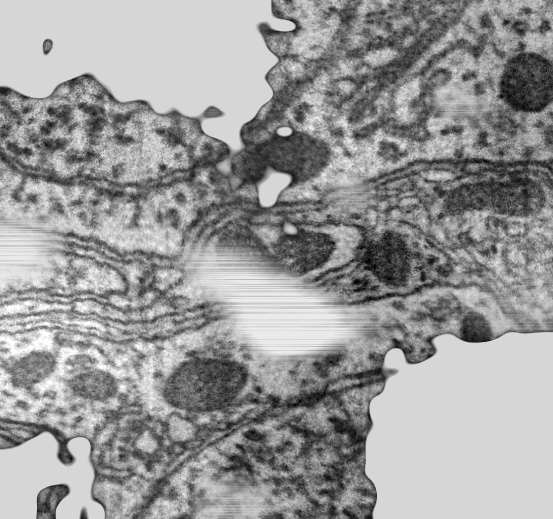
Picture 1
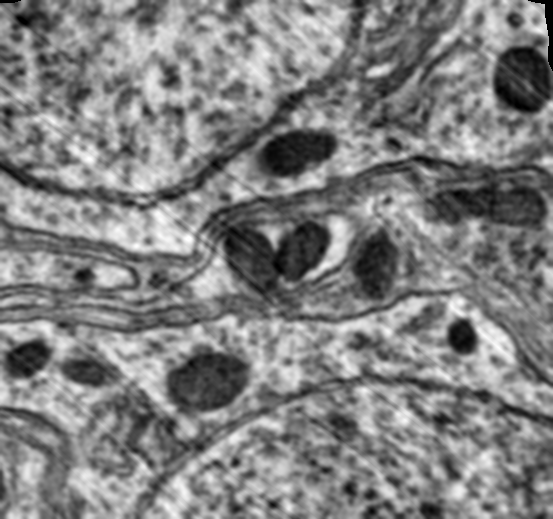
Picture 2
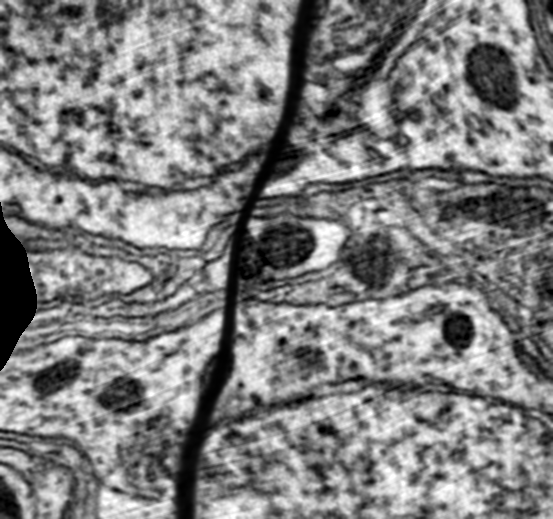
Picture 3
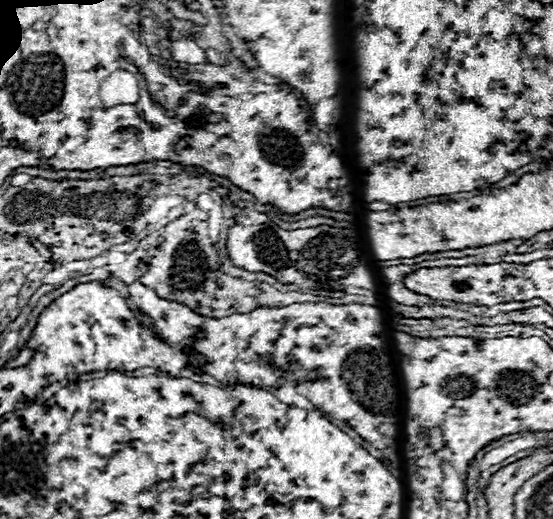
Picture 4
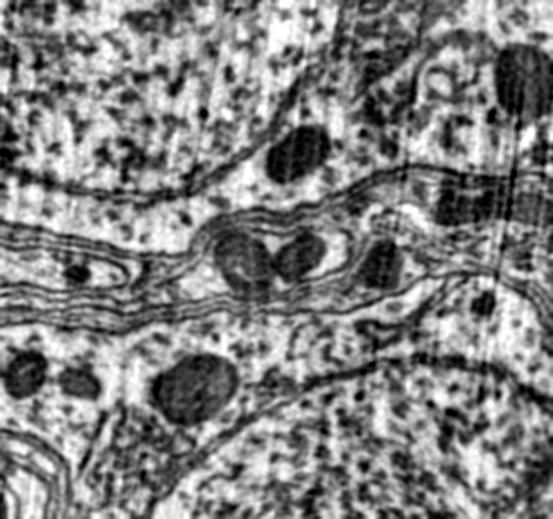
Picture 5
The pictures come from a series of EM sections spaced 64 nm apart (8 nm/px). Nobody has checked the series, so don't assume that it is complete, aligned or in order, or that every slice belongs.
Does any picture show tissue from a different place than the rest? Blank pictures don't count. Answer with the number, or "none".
none

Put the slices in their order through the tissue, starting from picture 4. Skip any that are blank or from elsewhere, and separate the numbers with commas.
4, 5, 2, 1, 3

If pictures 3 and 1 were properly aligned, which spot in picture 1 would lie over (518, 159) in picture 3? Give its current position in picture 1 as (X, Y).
(524, 149)

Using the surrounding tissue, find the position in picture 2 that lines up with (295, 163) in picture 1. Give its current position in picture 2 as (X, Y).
(299, 157)

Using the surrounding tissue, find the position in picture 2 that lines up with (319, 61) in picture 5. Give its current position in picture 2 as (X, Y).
(324, 80)

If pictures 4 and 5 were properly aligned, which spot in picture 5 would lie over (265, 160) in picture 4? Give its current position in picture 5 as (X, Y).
(314, 166)

